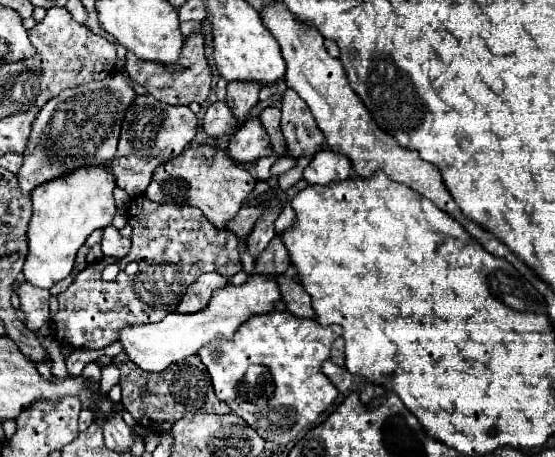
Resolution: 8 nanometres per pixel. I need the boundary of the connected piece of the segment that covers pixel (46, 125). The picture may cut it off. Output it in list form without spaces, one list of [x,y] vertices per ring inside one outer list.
[[[115,72],[115,76],[67,88],[63,94],[51,98],[33,122],[33,132],[27,142],[27,150],[23,152],[25,162],[17,174],[21,192],[31,194],[49,178],[63,176],[81,166],[111,164],[119,142],[123,114],[135,96],[131,80],[123,72]]]

